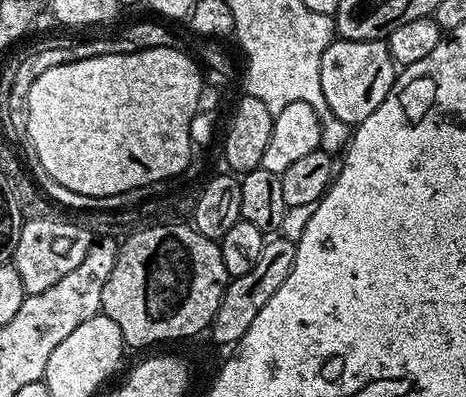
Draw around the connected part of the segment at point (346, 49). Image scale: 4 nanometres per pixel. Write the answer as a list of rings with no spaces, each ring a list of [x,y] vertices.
[[[337,37],[326,48],[326,52],[322,52],[322,96],[326,96],[326,104],[338,120],[359,124],[378,108],[378,104],[382,104],[382,100],[386,100],[390,88],[396,83],[397,73],[398,67],[390,56],[387,41]]]

